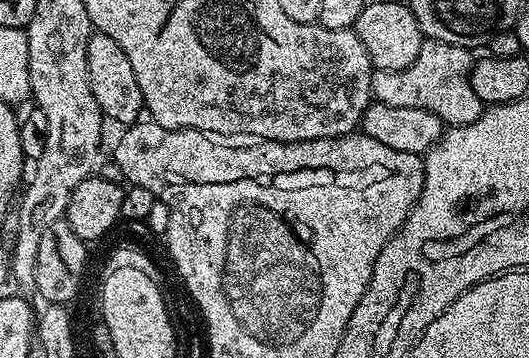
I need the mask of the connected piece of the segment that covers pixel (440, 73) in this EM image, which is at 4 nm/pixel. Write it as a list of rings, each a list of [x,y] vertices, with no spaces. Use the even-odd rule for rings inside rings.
[[[424,40],[417,59],[401,71],[375,69],[371,75],[371,95],[374,100],[389,107],[417,107],[437,115],[444,126],[471,125],[483,114],[485,102],[477,99],[473,91],[471,67],[473,64],[471,49],[462,49],[453,43]]]

